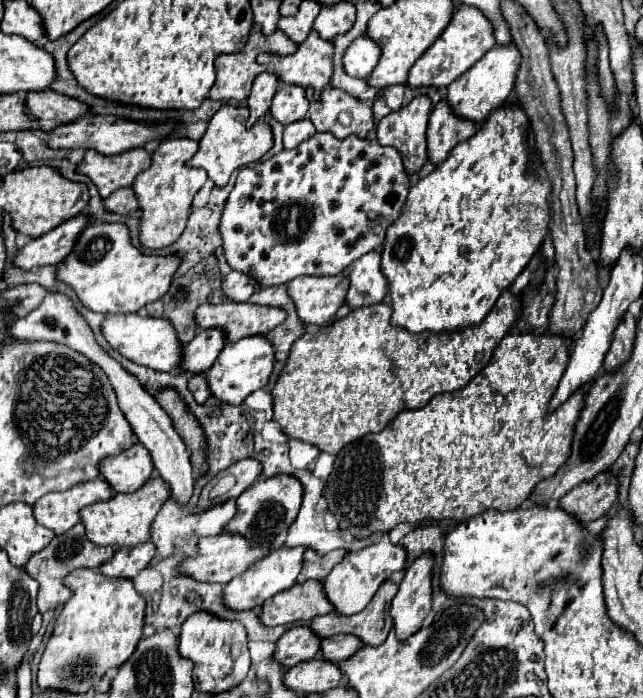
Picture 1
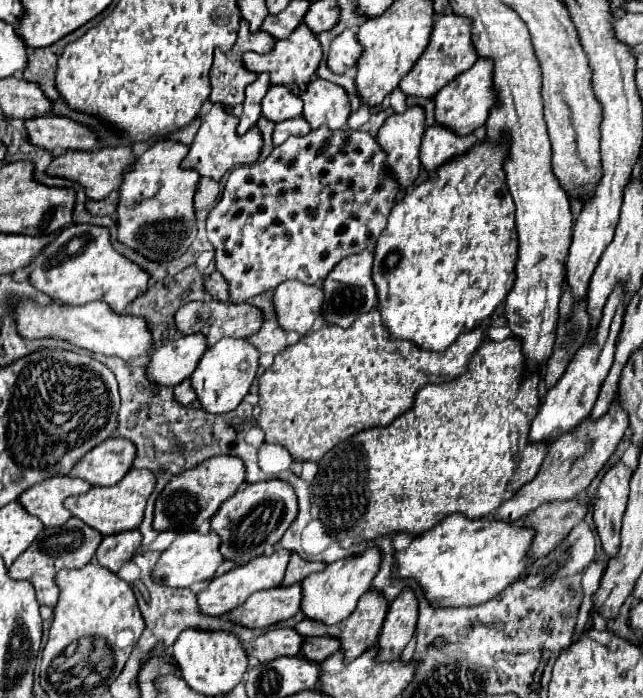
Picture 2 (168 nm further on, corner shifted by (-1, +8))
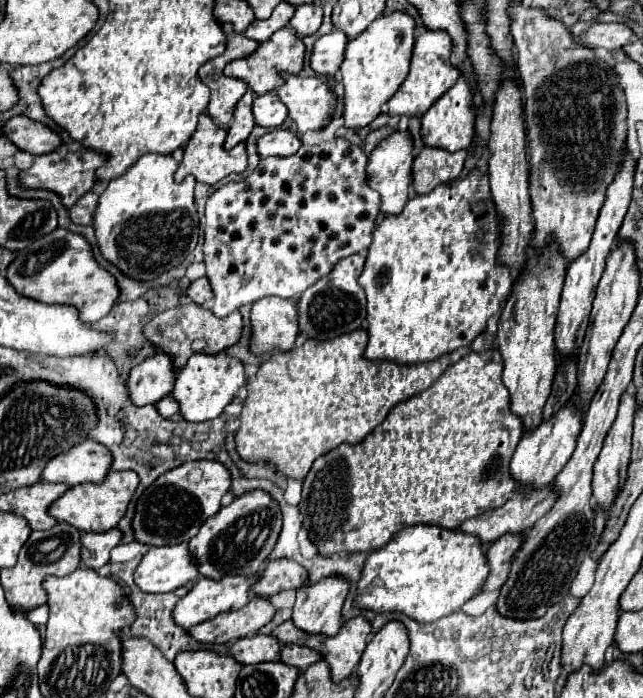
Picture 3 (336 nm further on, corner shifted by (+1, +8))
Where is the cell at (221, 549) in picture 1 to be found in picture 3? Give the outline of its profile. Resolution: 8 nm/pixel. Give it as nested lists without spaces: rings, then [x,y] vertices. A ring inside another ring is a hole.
[[[188,545],[150,547],[134,571],[134,583],[144,593],[168,593],[198,577]]]

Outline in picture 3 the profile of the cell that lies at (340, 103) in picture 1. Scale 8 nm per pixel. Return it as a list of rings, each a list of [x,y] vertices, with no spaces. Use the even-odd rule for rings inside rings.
[[[284,75],[284,83],[278,87],[278,97],[280,101],[288,107],[288,117],[294,121],[296,129],[300,133],[304,131],[314,131],[314,129],[324,129],[330,123],[330,113],[336,107],[336,95],[328,89],[324,81],[318,77],[306,77],[306,75]]]

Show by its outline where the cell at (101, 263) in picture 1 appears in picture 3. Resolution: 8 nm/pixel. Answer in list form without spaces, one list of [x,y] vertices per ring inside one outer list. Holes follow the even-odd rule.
[[[56,229],[54,233],[34,241],[26,253],[18,251],[16,259],[6,269],[6,279],[22,297],[78,307],[86,325],[102,319],[116,305],[120,295],[114,277],[94,261],[88,241],[66,229]]]

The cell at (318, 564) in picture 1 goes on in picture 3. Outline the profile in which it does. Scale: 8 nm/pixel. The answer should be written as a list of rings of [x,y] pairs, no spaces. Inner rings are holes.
[[[290,559],[282,561],[270,561],[260,577],[258,585],[254,585],[254,595],[256,597],[272,597],[274,593],[280,593],[284,589],[298,589],[308,579],[308,573],[302,565]]]

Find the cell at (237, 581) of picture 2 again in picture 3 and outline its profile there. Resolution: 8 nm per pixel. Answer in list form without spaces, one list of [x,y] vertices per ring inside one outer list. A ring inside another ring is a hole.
[[[258,575],[254,577],[224,577],[220,581],[214,581],[214,579],[206,579],[206,577],[200,577],[200,581],[196,581],[192,585],[192,589],[178,601],[178,605],[174,605],[174,623],[188,629],[188,627],[194,627],[202,621],[208,621],[208,619],[214,619],[218,613],[226,613],[226,611],[236,611],[236,609],[242,609],[242,605],[246,605],[246,601],[252,597],[252,585],[256,583]]]

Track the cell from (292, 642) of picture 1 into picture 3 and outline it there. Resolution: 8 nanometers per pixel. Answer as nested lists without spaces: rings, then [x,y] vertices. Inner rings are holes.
[[[270,635],[242,637],[230,645],[230,655],[242,665],[256,665],[264,661],[276,661],[280,653],[280,643]]]

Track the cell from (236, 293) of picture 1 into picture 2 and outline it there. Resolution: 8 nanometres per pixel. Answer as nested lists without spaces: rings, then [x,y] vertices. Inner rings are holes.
[[[214,271],[208,279],[206,279],[206,291],[218,299],[218,301],[228,301],[228,281],[224,281],[220,271]]]

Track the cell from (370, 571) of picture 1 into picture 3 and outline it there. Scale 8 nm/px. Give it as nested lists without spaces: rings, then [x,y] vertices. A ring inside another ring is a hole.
[[[328,577],[306,589],[296,589],[296,605],[292,621],[306,633],[334,637],[342,627],[340,609],[348,593],[348,583],[342,577]]]

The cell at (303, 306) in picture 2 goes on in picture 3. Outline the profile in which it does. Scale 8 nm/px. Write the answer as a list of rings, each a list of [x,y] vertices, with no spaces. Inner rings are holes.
[[[264,297],[250,309],[250,353],[288,351],[298,337],[298,309],[294,299]]]

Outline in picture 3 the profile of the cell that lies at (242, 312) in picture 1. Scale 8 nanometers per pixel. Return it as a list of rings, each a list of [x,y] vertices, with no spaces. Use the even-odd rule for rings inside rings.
[[[186,303],[186,305],[180,305],[180,307],[168,309],[168,311],[156,315],[154,319],[150,319],[144,325],[144,337],[148,341],[152,341],[156,351],[162,351],[162,353],[172,357],[174,371],[178,371],[178,369],[182,369],[182,365],[186,365],[188,357],[192,355],[192,343],[196,339],[206,341],[206,347],[202,349],[202,353],[216,355],[216,353],[224,351],[226,347],[234,345],[240,339],[240,331],[242,331],[242,317],[240,317],[238,311],[230,313],[224,319],[216,319],[208,309],[202,309],[196,303]]]

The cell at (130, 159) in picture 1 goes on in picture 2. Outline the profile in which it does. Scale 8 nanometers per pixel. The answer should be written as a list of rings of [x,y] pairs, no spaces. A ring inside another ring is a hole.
[[[102,147],[96,151],[66,151],[50,163],[48,173],[82,183],[88,199],[104,199],[110,191],[120,189],[124,171],[130,169],[134,161],[136,161],[136,155],[132,153],[130,147]]]

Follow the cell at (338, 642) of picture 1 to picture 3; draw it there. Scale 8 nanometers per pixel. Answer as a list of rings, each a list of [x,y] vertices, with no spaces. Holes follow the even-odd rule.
[[[282,645],[280,661],[292,667],[298,667],[298,669],[306,669],[308,665],[320,661],[320,655],[302,645]]]

